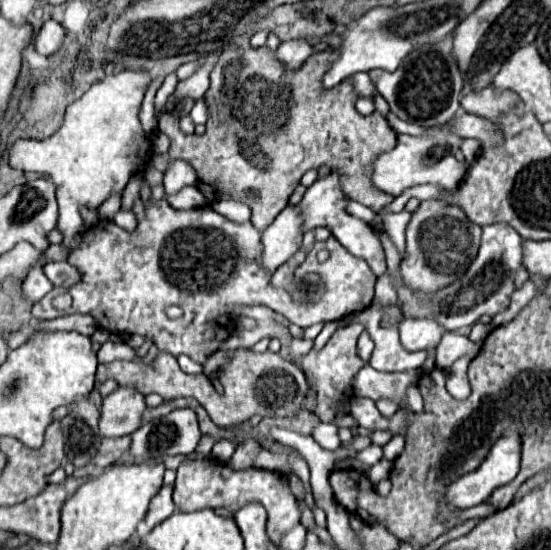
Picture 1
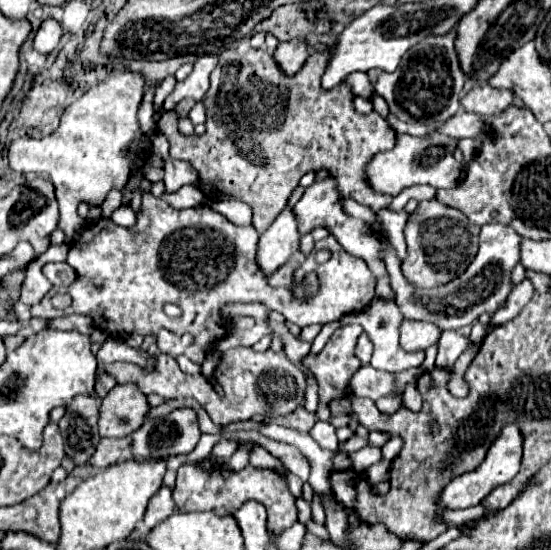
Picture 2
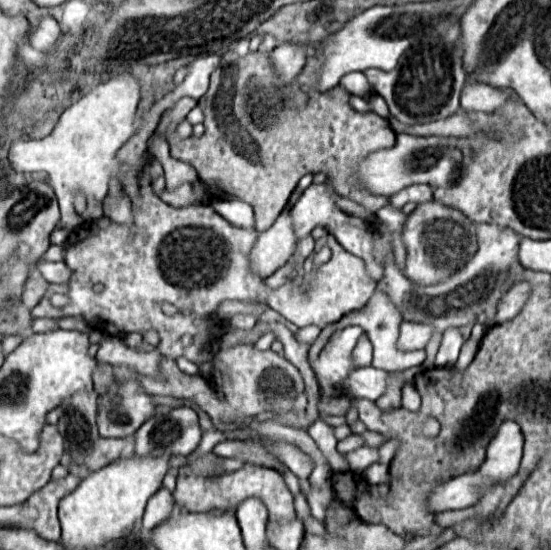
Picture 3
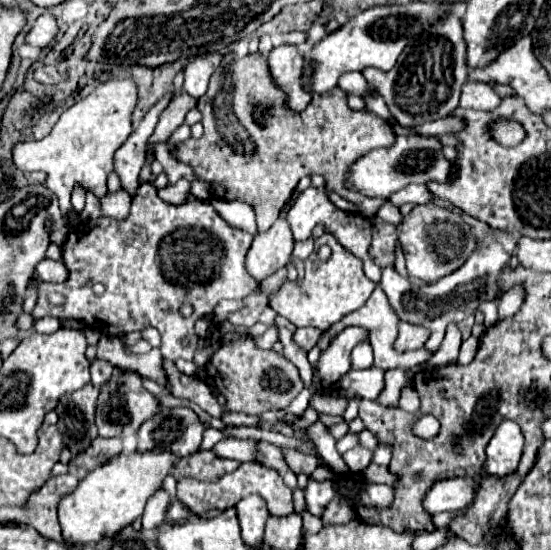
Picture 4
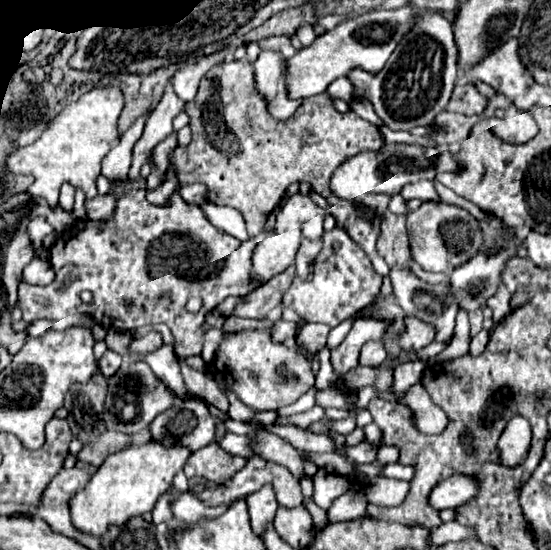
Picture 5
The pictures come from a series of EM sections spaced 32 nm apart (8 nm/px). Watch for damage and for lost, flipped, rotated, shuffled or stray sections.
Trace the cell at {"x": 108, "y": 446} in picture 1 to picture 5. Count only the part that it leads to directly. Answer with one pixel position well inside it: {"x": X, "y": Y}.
{"x": 111, "y": 442}

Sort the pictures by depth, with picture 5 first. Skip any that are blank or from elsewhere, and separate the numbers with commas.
5, 4, 3, 2, 1

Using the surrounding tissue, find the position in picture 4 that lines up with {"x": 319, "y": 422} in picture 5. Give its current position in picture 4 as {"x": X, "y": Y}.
{"x": 308, "y": 427}

